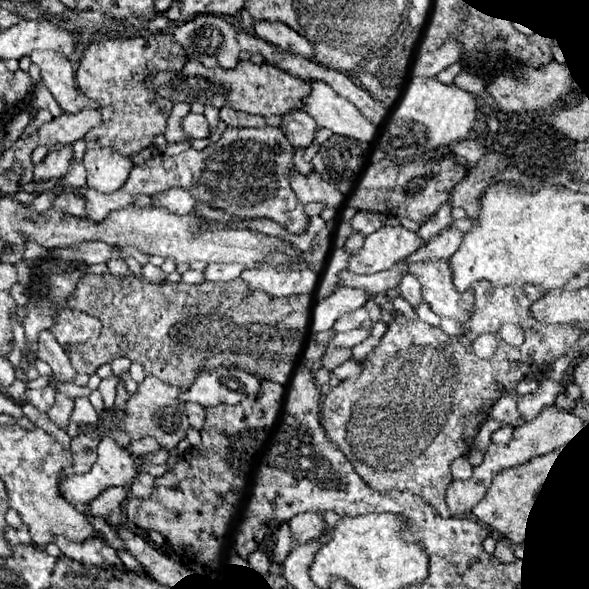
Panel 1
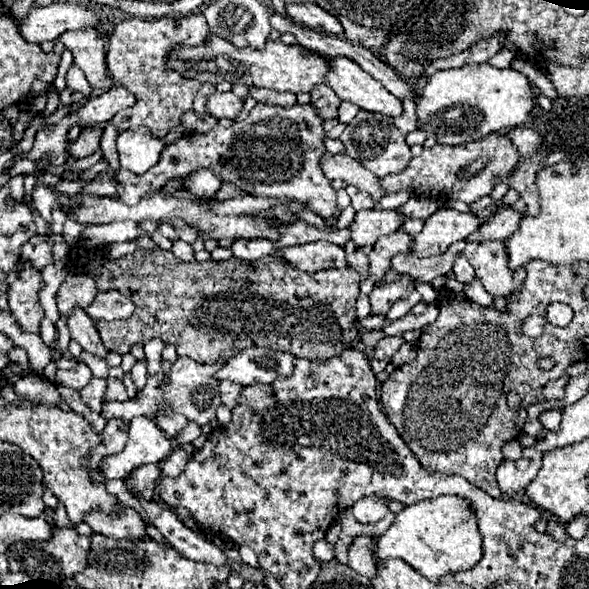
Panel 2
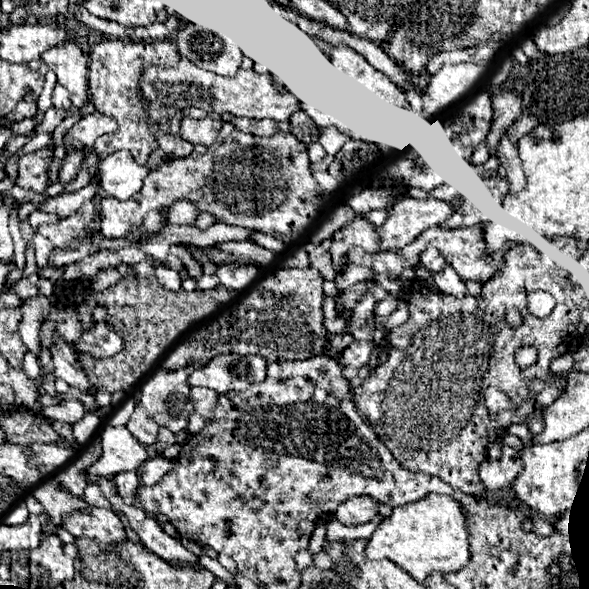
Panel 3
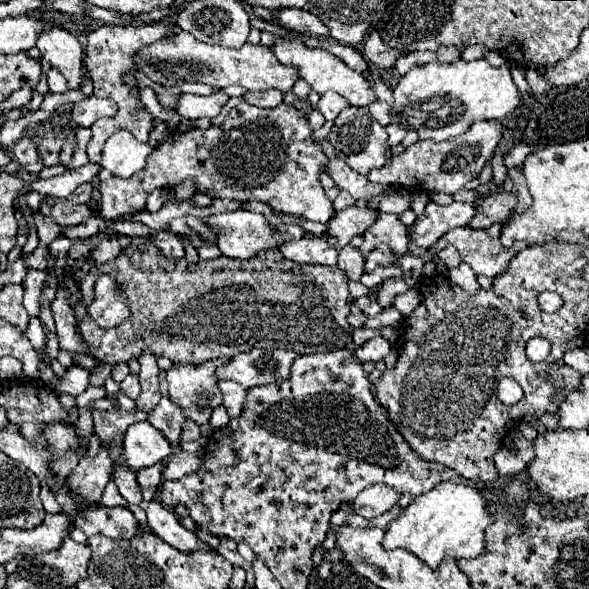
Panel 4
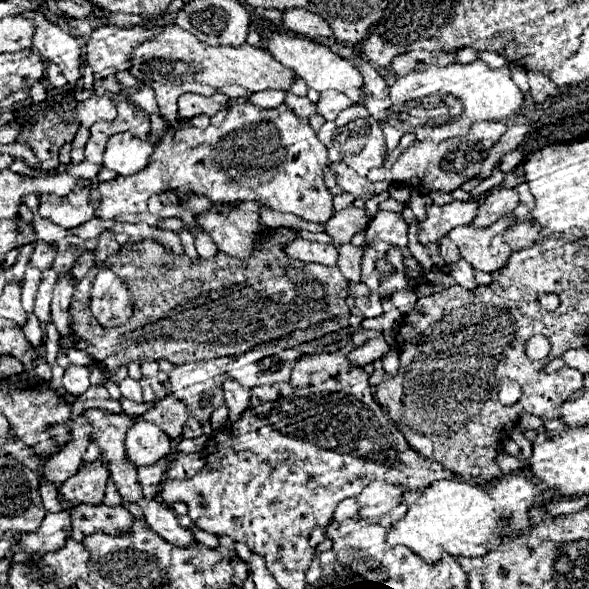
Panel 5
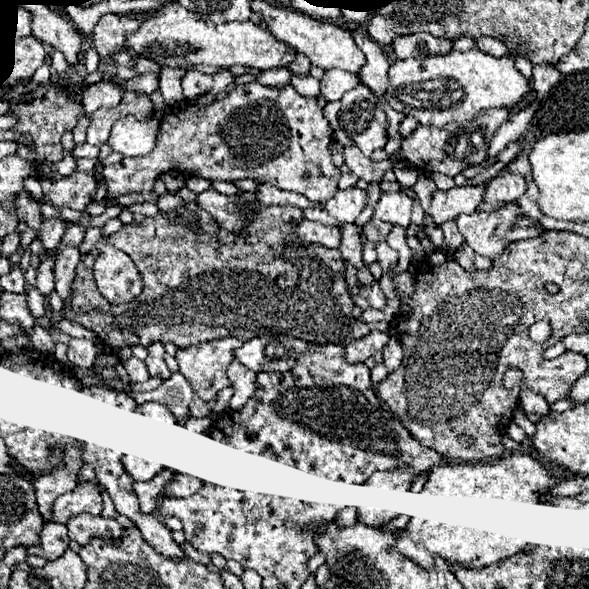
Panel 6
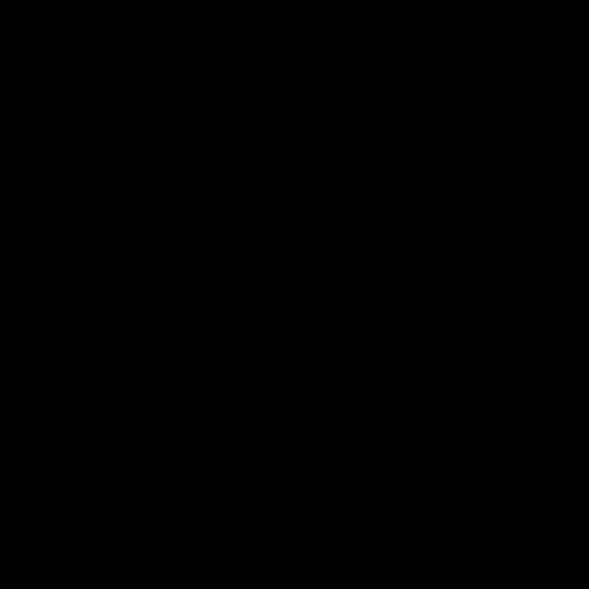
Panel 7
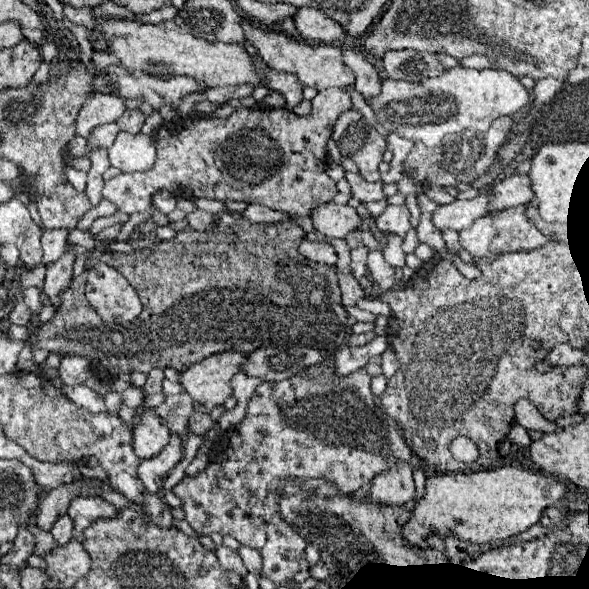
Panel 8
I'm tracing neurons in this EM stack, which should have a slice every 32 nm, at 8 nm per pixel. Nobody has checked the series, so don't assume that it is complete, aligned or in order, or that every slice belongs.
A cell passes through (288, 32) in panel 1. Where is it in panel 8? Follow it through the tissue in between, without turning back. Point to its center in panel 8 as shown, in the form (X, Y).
(312, 24)

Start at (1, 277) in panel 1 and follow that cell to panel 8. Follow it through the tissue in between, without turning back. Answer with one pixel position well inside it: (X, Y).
(54, 243)

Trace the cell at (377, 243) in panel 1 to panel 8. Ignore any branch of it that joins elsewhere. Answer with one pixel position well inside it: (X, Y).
(460, 215)

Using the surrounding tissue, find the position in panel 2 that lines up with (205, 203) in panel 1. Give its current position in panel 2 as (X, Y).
(233, 181)

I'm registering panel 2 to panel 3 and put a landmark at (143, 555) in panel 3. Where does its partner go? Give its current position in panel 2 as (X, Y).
(160, 547)

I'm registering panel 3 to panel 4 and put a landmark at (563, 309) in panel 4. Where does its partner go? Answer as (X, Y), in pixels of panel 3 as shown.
(554, 311)

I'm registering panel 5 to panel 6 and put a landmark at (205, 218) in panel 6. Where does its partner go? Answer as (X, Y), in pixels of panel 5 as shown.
(201, 238)

